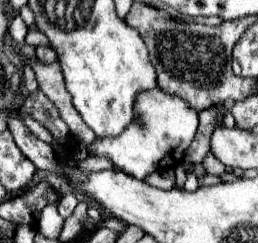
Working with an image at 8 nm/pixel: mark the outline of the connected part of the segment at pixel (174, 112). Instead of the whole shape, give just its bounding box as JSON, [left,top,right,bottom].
[92,88,198,180]

